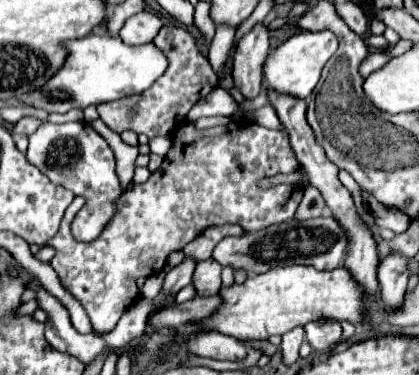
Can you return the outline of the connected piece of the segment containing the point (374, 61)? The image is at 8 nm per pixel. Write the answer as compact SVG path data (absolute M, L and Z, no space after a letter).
M373 52L360 65L360 73L366 78L370 73L382 68L393 57L383 52Z

